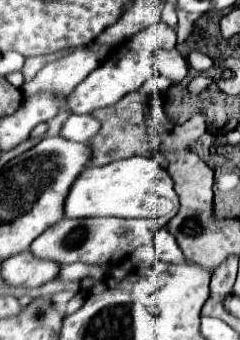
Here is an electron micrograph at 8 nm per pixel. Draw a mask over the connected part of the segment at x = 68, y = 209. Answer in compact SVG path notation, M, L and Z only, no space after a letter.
M130 157L108 163L104 167L86 167L72 183L66 201L64 217L120 217L144 219L152 217L166 225L178 211L178 197L172 189L172 179L166 169L152 157Z

